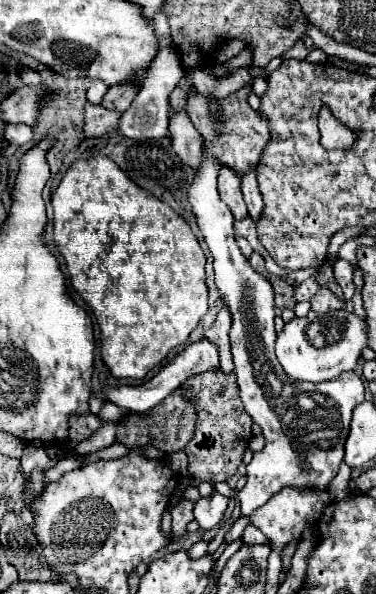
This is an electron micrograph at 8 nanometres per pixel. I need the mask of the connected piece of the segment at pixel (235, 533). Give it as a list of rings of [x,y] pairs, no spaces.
[[[239,517],[239,521],[231,527],[231,531],[229,531],[229,535],[227,535],[227,543],[231,543],[231,541],[235,541],[235,539],[239,539],[241,535],[243,535],[243,531],[245,531],[245,527],[249,525],[249,519],[247,517]]]

